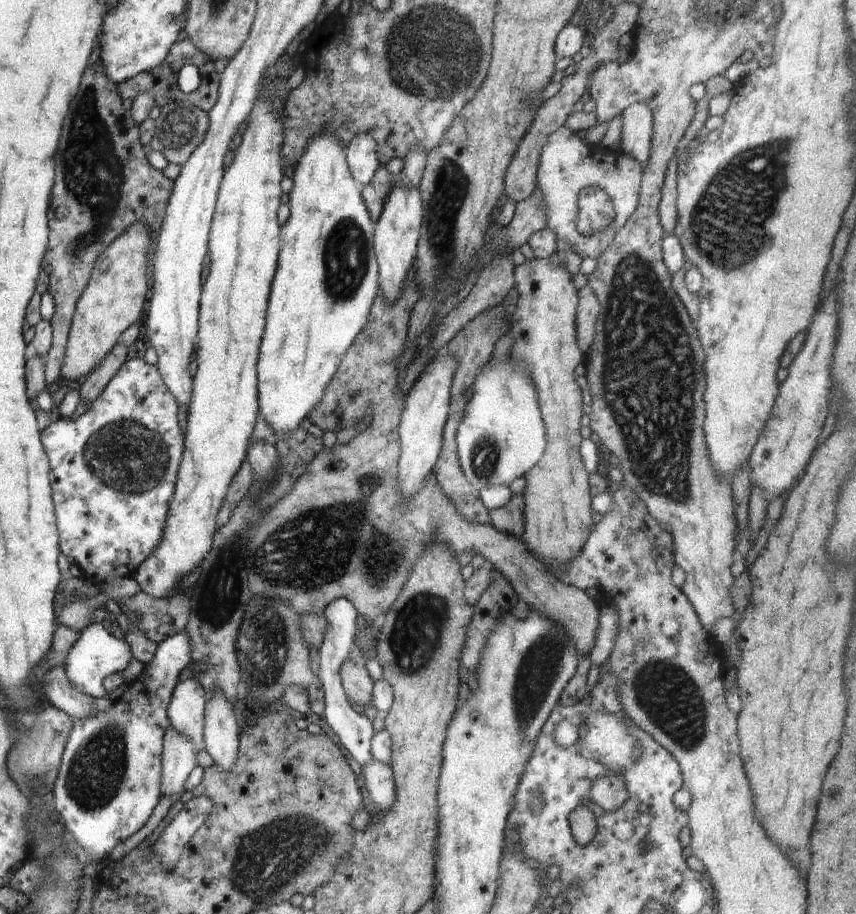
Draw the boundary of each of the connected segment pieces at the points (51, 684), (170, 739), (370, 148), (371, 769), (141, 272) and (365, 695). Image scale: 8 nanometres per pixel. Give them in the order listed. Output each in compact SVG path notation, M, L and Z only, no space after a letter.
M64 667L52 668L40 688L52 707L68 714L72 719L87 718L96 710L95 699L69 682Z
M169 727L163 737L159 777L160 799L170 796L180 798L185 792L186 781L196 766L197 753L193 745L187 737Z
M368 134L356 136L345 150L345 160L350 175L356 183L364 186L372 181L379 168L376 142Z
M372 758L362 765L362 774L365 778L366 789L370 800L376 805L378 812L388 812L394 806L396 790L394 790L394 775L391 766Z
M138 221L120 234L94 262L86 289L75 307L69 331L62 381L78 385L76 378L94 372L119 344L118 338L142 316L148 292L148 248L152 244L149 227Z
M354 650L350 658L345 660L339 674L344 693L355 708L364 708L370 704L374 681L357 651Z

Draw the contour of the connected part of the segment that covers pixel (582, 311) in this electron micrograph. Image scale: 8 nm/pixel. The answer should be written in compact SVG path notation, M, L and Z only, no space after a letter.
M590 286L578 291L578 308L576 308L576 336L579 349L586 356L595 337L595 326L599 313L597 296Z

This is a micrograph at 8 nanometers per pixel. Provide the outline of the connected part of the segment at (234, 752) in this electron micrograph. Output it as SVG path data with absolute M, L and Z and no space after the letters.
M217 693L205 705L204 747L223 772L233 770L239 754L240 734L233 704Z

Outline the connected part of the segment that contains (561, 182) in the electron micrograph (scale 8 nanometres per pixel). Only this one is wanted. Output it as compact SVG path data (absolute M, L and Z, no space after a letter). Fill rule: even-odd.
M566 126L558 128L542 148L538 171L538 190L543 195L542 212L546 212L546 228L554 231L558 239L572 244L574 252L582 258L597 260L636 210L642 174L643 167L632 156L602 144L586 144ZM591 187L607 193L614 206L615 218L606 230L584 236L577 229L578 198L582 190Z

